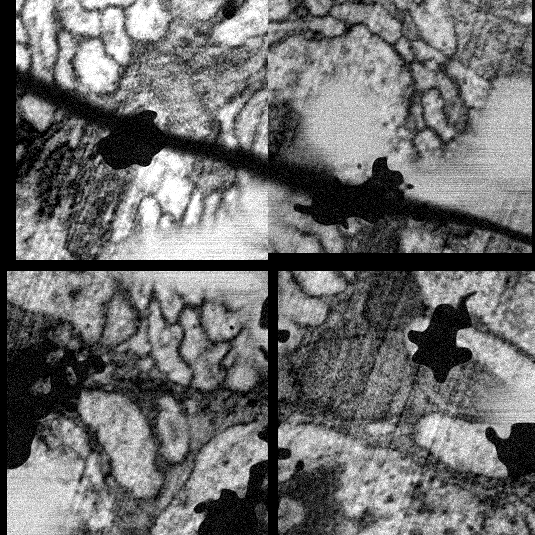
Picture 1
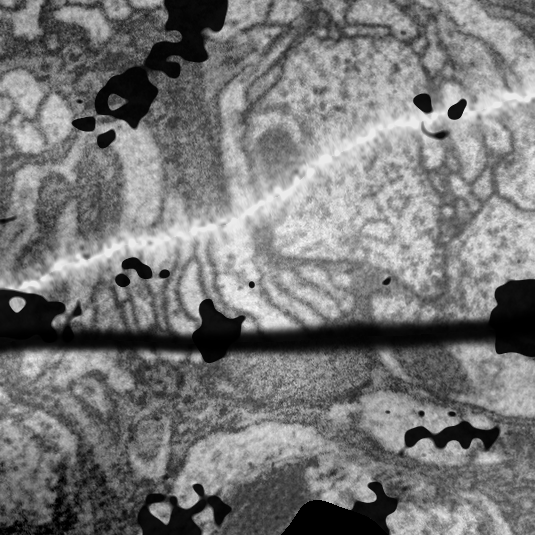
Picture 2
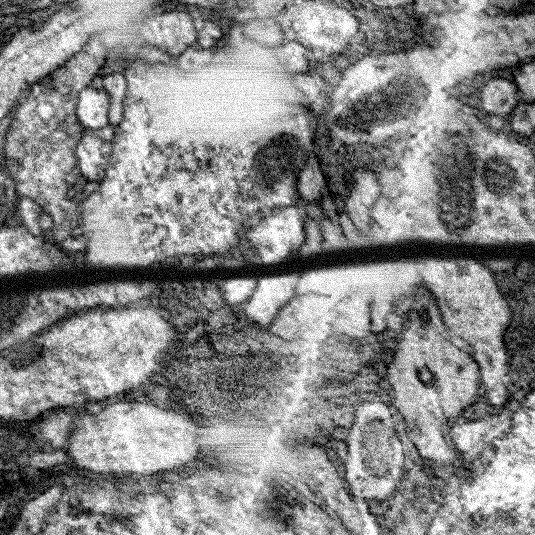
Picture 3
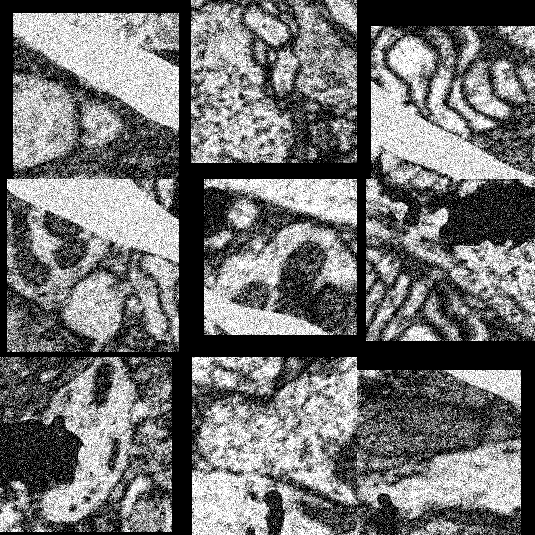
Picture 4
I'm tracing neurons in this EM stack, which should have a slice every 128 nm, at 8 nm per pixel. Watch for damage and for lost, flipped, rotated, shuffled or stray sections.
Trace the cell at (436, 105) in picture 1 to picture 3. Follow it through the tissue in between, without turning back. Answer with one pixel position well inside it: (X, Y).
(93, 107)

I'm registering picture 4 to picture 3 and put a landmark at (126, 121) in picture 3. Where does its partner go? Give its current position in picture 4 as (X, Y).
(251, 49)

